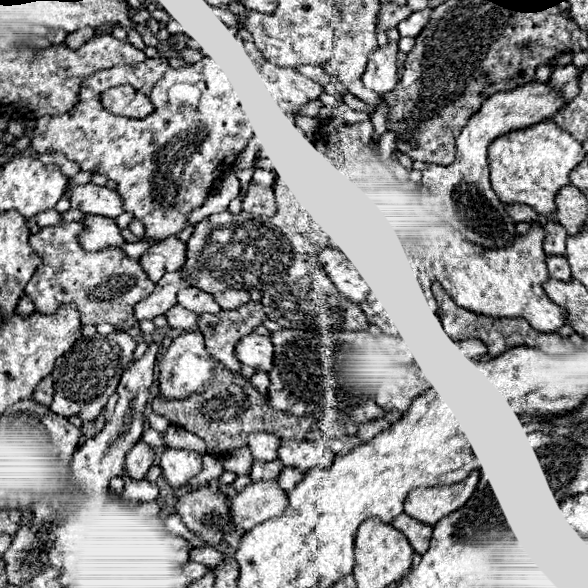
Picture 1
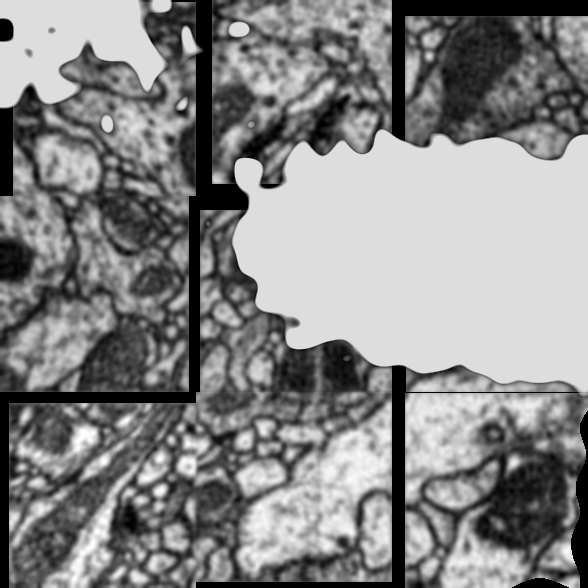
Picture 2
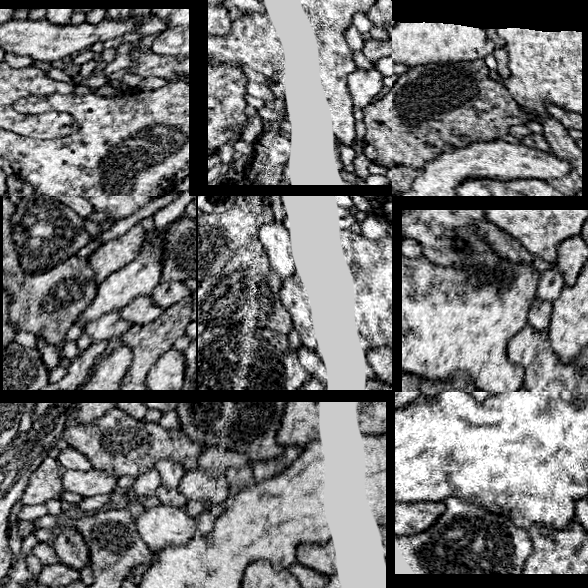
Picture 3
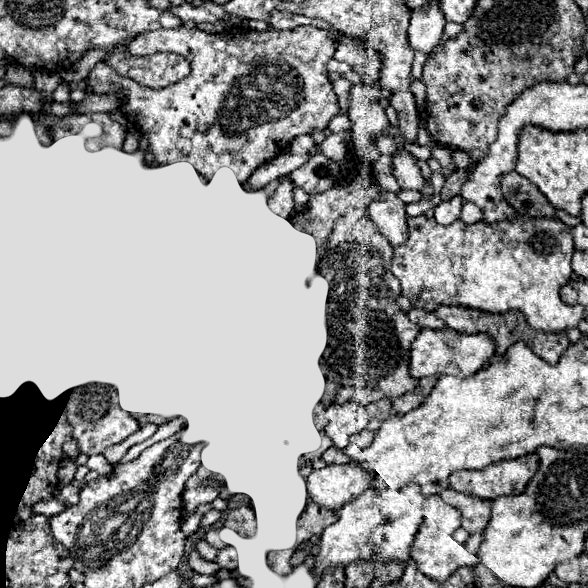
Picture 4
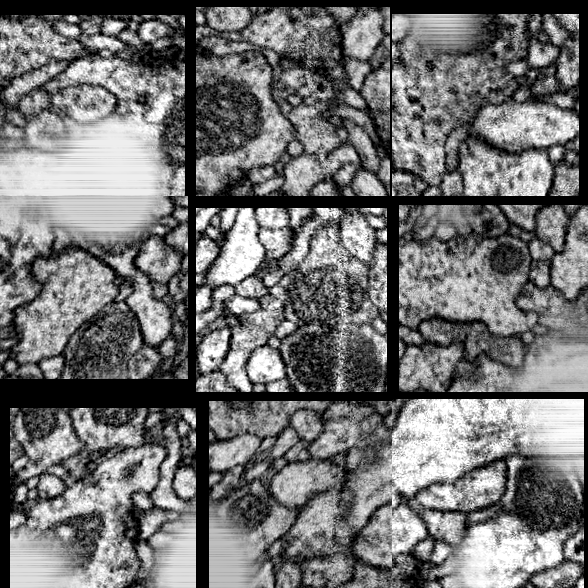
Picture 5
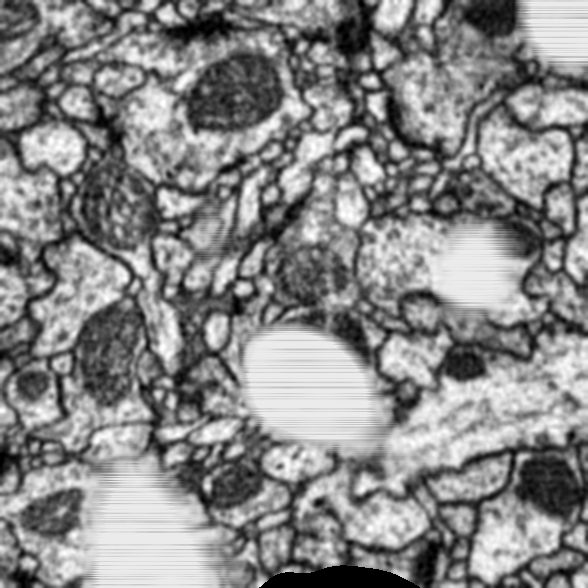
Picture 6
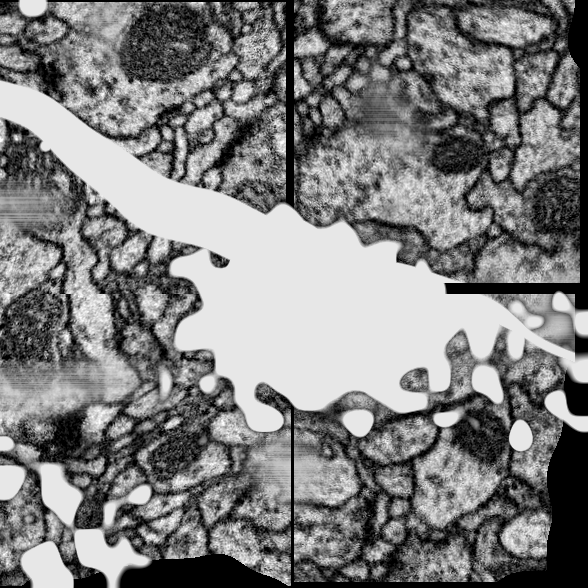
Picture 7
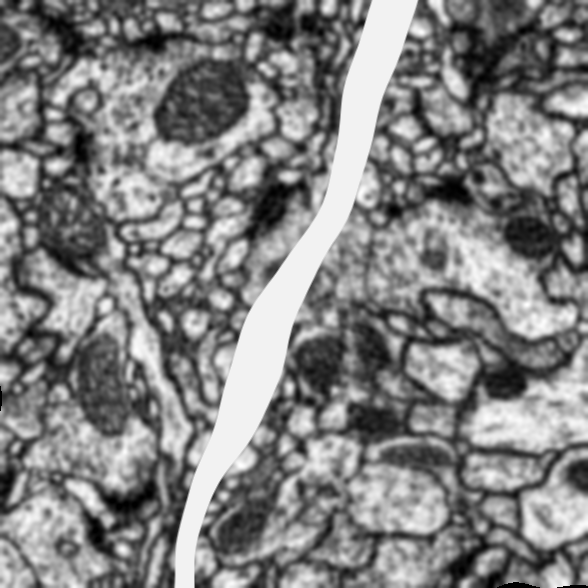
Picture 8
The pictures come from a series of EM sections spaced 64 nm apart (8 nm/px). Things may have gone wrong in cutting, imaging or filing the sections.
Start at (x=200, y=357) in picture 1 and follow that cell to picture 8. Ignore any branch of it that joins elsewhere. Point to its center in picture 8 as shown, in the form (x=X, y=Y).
(x=196, y=321)

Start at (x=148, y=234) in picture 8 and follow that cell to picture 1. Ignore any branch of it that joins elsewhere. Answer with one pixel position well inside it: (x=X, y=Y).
(x=101, y=201)

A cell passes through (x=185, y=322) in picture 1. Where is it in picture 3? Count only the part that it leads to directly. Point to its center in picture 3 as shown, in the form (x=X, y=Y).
(x=102, y=328)

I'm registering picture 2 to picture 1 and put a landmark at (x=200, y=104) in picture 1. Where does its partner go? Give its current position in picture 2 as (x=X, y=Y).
(x=224, y=81)

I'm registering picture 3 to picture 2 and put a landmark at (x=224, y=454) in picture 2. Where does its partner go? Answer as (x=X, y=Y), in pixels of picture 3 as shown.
(x=123, y=497)

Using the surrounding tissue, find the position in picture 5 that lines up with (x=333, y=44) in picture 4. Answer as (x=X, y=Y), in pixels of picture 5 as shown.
(x=275, y=69)

